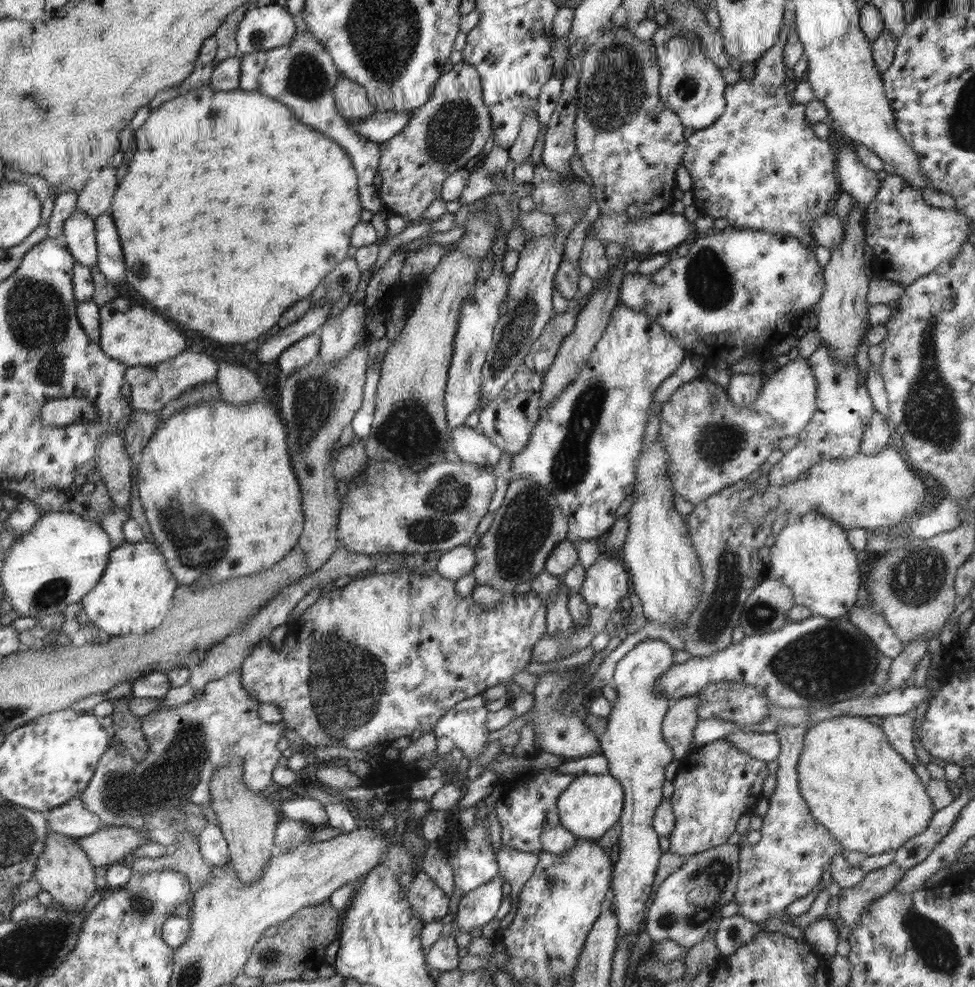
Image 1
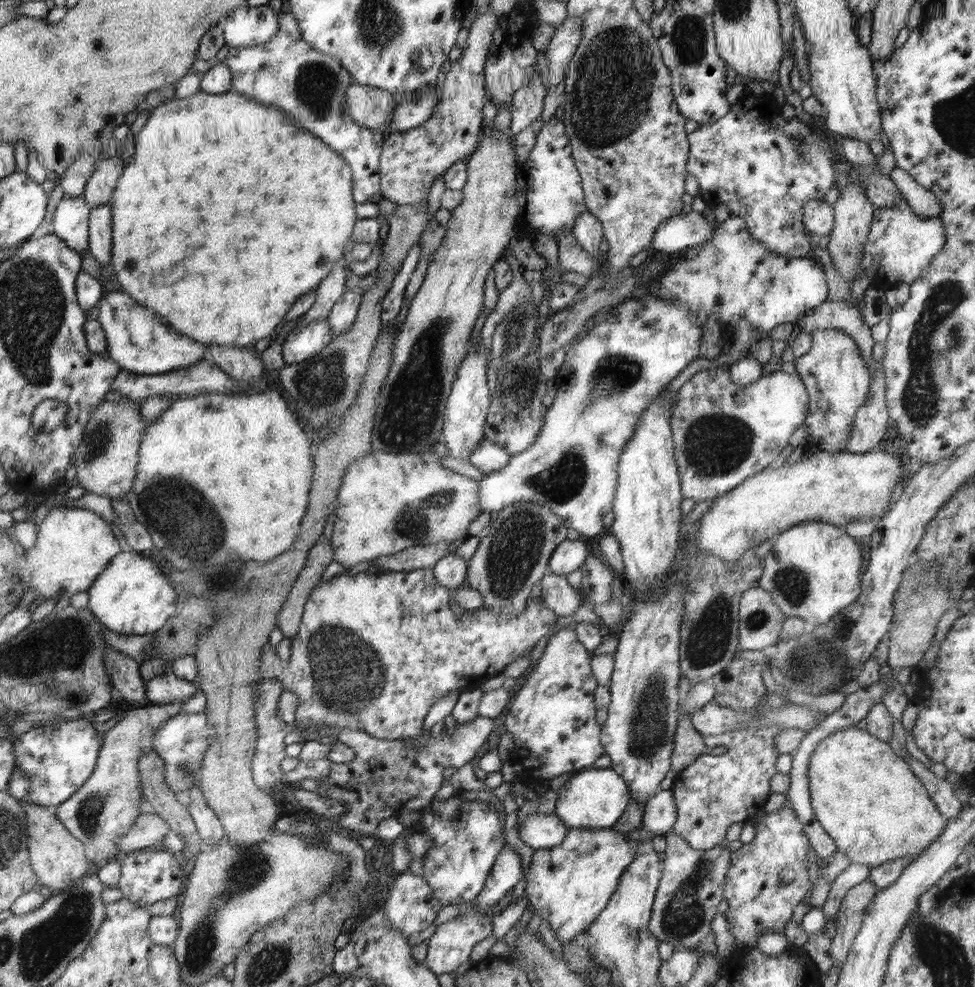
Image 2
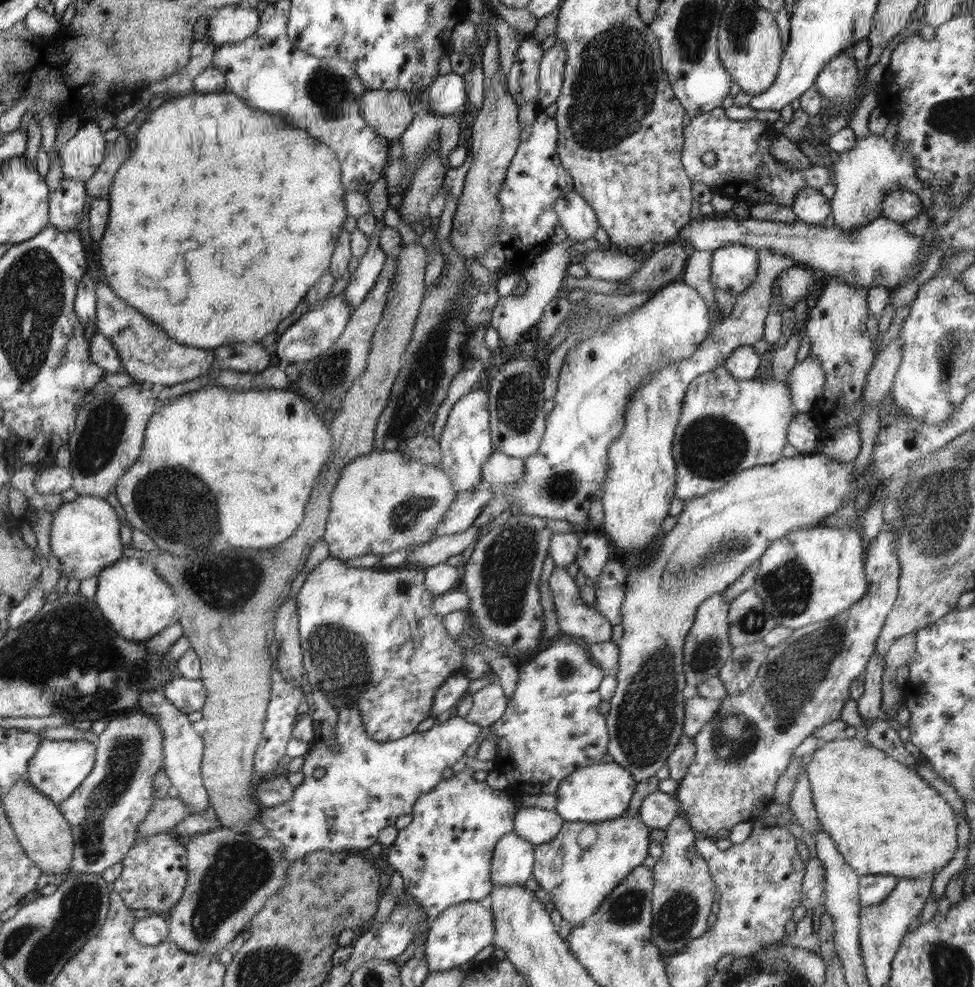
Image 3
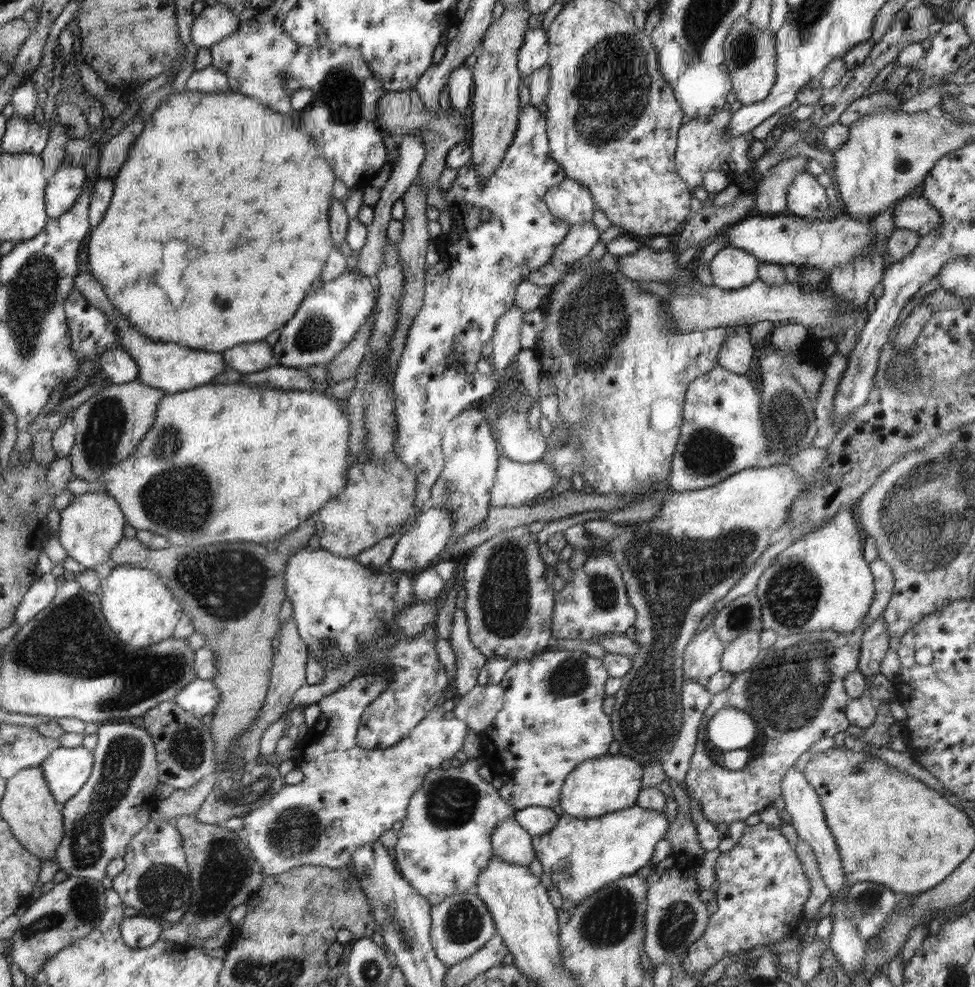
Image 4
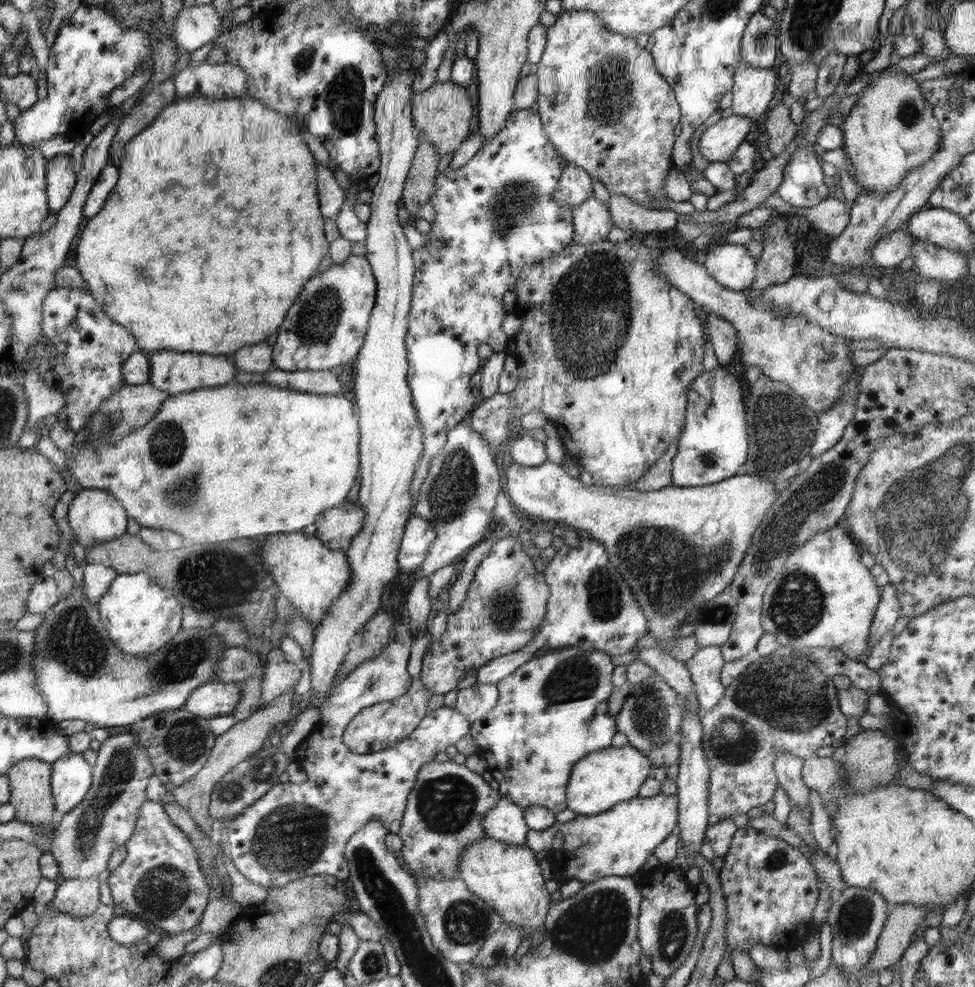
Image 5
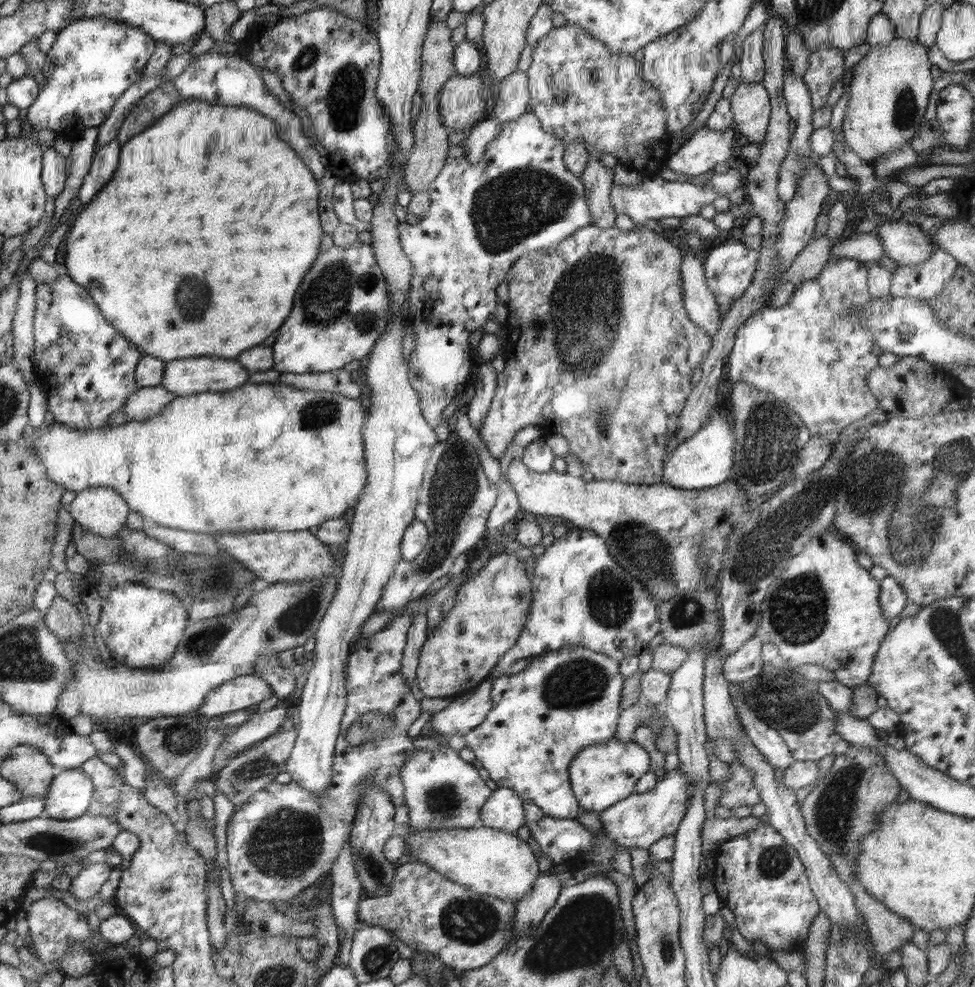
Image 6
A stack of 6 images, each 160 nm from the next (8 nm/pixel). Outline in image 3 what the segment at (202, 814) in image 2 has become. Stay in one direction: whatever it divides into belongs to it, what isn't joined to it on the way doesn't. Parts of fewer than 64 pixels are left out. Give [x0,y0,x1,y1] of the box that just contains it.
[138,689,209,814]

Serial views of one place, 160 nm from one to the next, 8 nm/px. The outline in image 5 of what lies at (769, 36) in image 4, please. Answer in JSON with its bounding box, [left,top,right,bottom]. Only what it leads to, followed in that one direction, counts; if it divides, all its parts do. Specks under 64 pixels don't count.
[731,60,776,121]

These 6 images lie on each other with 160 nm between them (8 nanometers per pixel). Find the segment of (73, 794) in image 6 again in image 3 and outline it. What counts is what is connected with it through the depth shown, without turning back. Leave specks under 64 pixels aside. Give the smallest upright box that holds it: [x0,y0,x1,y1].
[27,739,98,804]

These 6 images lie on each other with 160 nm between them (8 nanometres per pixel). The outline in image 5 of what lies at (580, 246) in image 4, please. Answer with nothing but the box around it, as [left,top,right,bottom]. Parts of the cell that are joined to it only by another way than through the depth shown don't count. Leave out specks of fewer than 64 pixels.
[572,193,614,244]

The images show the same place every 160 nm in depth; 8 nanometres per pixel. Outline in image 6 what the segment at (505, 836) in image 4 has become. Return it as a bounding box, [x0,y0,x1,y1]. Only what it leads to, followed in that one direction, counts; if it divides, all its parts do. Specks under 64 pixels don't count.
[483,787,525,834]

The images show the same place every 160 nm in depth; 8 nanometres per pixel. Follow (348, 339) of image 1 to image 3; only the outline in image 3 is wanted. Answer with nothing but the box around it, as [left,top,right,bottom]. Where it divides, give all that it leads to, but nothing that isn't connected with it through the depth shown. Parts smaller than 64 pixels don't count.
[343,220,388,308]

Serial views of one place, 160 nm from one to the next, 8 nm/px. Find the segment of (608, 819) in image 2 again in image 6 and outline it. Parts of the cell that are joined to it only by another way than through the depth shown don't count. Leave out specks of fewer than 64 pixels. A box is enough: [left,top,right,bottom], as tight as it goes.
[572,740,650,813]

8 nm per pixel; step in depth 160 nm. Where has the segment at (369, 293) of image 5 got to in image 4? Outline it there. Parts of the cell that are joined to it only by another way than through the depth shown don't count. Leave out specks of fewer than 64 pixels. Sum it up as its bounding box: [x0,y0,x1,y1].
[271,267,376,369]

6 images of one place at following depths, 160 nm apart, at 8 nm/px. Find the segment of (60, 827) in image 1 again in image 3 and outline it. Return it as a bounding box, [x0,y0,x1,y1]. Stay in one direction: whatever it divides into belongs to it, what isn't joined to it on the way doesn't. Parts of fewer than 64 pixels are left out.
[59,711,165,875]

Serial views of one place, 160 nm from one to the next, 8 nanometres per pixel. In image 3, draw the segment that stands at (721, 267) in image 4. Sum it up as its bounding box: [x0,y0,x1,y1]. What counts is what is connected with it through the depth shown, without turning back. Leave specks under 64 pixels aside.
[710,243,759,299]

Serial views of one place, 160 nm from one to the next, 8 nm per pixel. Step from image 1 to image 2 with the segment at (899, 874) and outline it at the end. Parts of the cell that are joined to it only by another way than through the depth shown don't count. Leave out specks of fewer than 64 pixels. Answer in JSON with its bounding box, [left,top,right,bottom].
[831,881,877,968]

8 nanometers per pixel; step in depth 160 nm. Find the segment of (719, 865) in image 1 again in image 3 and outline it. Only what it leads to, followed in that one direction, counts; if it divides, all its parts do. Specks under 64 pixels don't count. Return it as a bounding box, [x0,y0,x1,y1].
[651,816,717,957]

